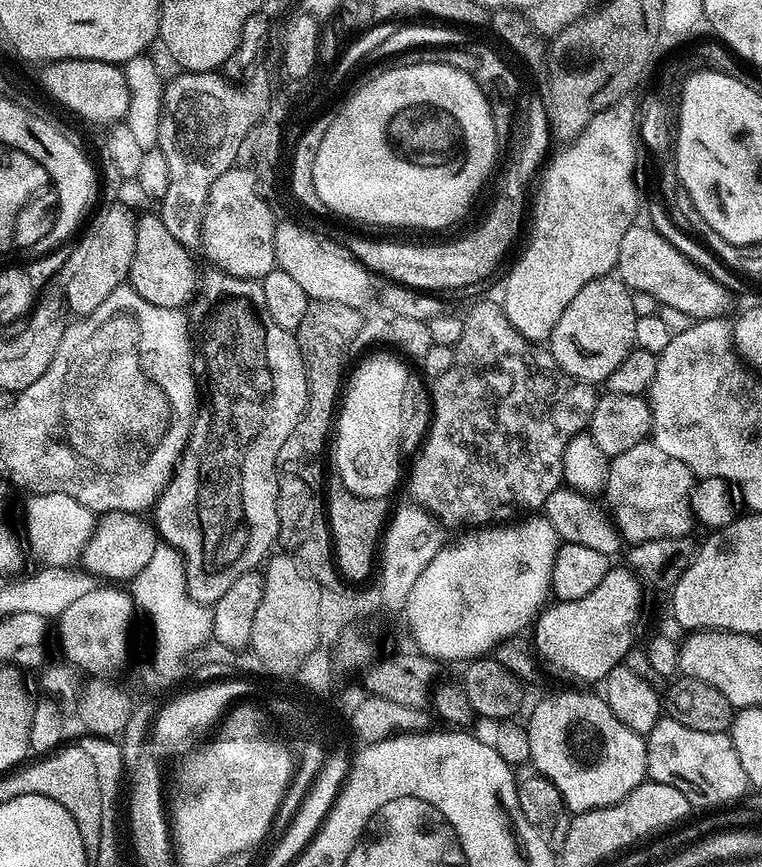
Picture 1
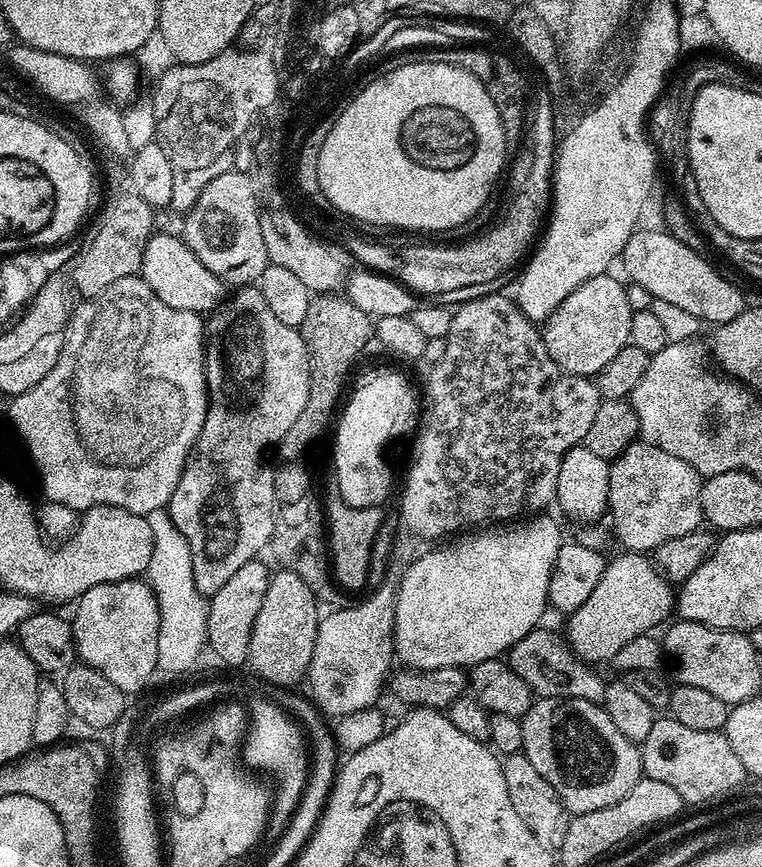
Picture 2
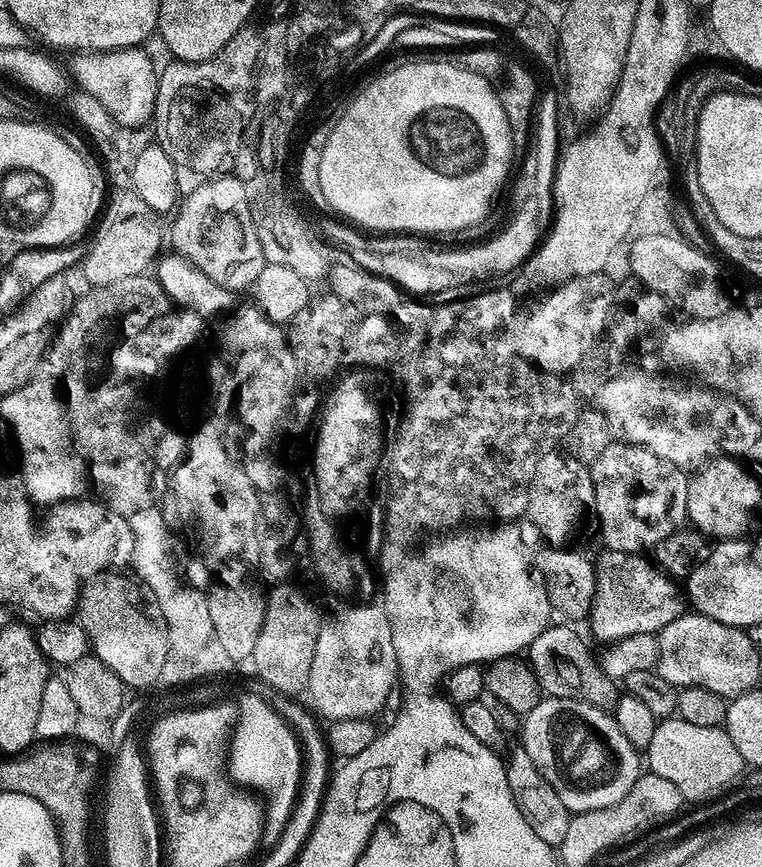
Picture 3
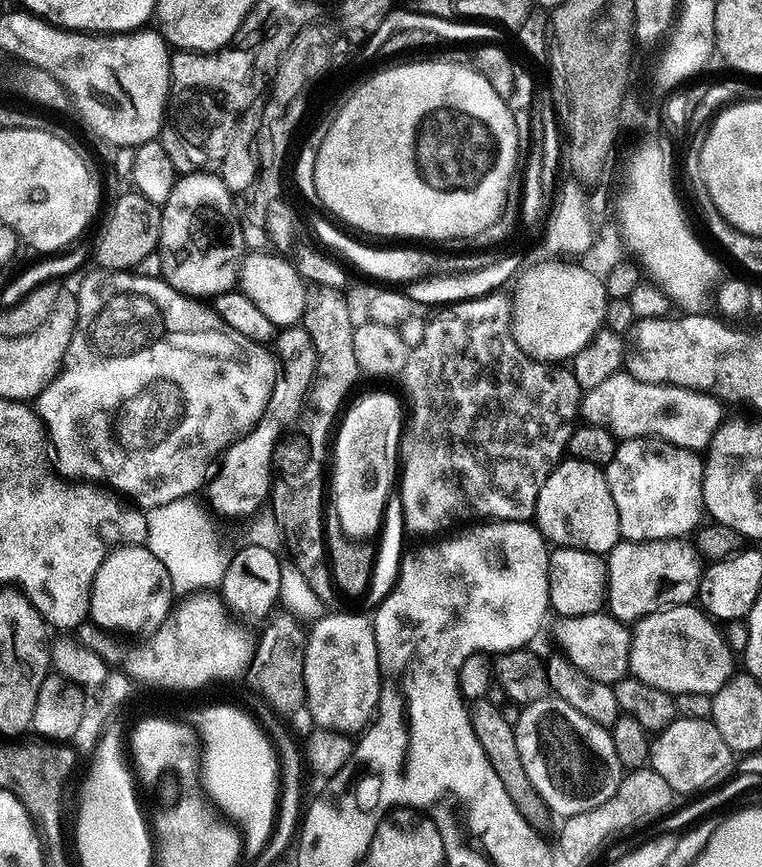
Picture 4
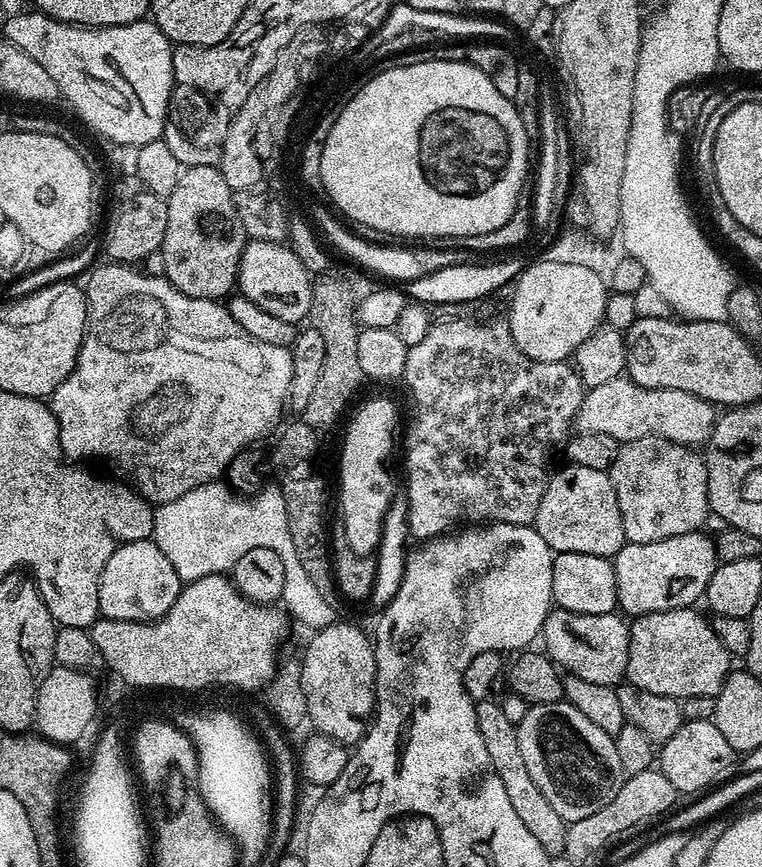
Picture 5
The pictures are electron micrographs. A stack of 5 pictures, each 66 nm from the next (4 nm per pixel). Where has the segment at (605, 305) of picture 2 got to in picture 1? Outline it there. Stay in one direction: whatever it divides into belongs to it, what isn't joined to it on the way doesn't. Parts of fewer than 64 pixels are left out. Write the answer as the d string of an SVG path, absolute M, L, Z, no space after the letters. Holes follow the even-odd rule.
M615 275L599 276L594 282L586 282L574 302L562 310L562 318L554 326L550 337L550 351L566 374L585 380L593 386L603 385L618 370L618 362L630 354L635 345L634 326L636 311L632 292Z

